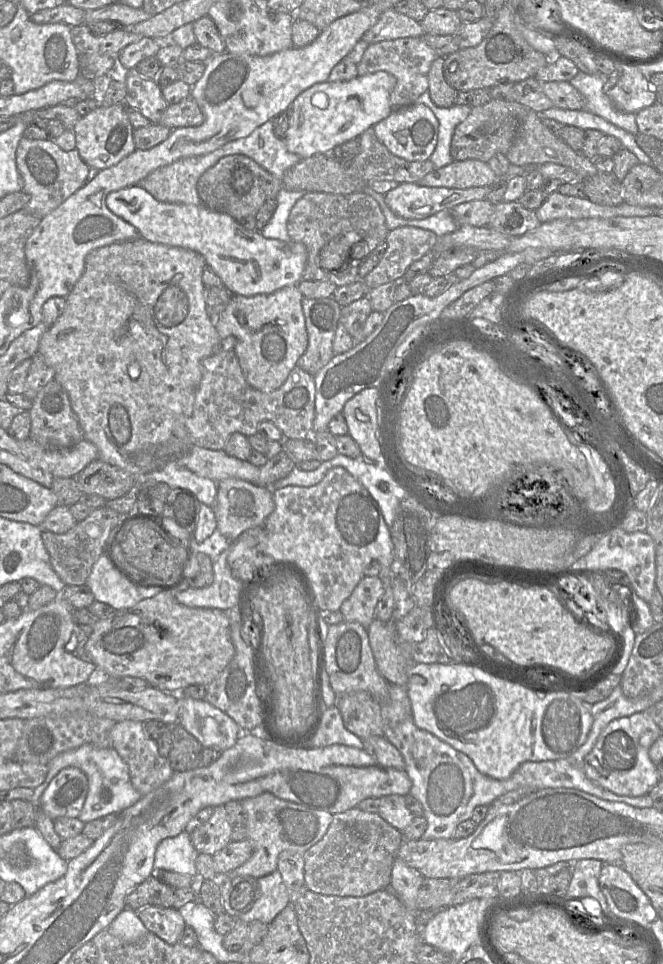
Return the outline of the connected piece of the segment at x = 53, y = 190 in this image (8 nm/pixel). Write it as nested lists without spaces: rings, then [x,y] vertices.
[[[22,137],[17,147],[16,165],[23,180],[22,191],[30,196],[24,209],[39,218],[44,218],[83,187],[90,168],[77,149],[63,151],[51,139],[32,140],[26,137]]]

